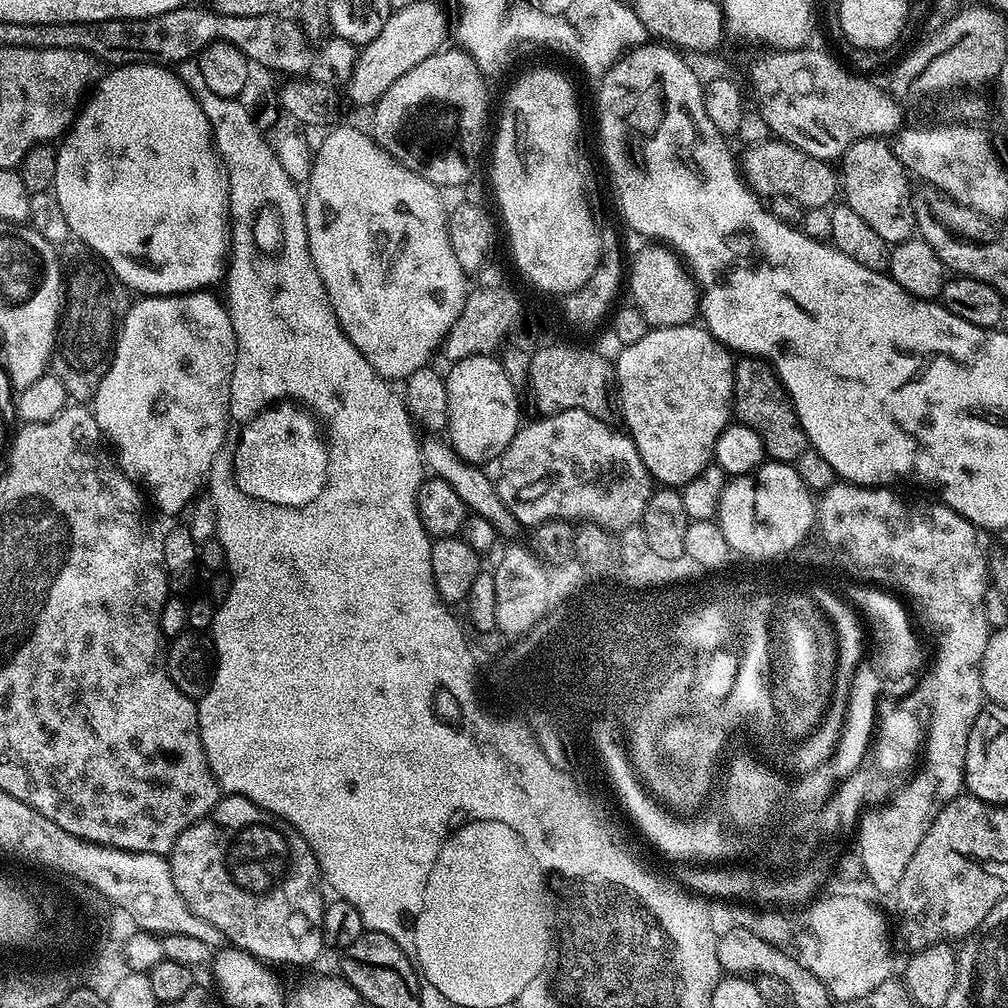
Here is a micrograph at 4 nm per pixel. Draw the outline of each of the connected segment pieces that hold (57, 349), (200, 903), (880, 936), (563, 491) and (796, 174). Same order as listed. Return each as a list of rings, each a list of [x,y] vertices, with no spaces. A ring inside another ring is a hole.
[[[84,254],[72,265],[67,265],[66,275],[62,280],[62,315],[58,321],[56,345],[52,348],[50,372],[66,386],[66,394],[72,402],[90,402],[96,397],[98,386],[106,374],[108,365],[112,363],[112,354],[116,347],[116,337],[119,333],[125,312],[130,307],[130,289],[119,280],[107,264],[95,254]]]
[[[221,795],[209,815],[178,834],[178,842],[174,842],[167,861],[174,886],[178,886],[178,894],[182,894],[186,906],[190,906],[198,918],[206,918],[210,926],[218,926],[233,949],[247,952],[269,965],[312,964],[319,958],[320,951],[325,951],[326,899],[320,893],[320,864],[304,836],[281,816],[270,814],[241,796]]]
[[[834,899],[828,900],[828,903],[820,904],[817,907],[815,904],[807,910],[803,920],[803,931],[800,935],[801,946],[803,951],[802,957],[804,962],[810,964],[813,968],[810,974],[814,974],[814,978],[818,978],[824,983],[824,988],[827,990],[829,997],[833,1001],[836,1000],[860,1000],[863,1001],[874,990],[874,986],[882,986],[882,982],[886,982],[892,975],[892,948],[888,945],[888,924],[884,921],[884,916],[872,904],[867,904],[867,899]]]
[[[581,408],[574,410],[562,410],[553,416],[545,416],[543,418],[536,418],[533,424],[525,423],[514,434],[514,438],[510,442],[510,446],[506,446],[504,455],[498,461],[500,467],[500,477],[495,477],[494,483],[496,486],[496,493],[500,495],[502,503],[508,507],[510,514],[517,522],[517,525],[535,526],[538,524],[545,524],[548,520],[566,520],[569,522],[577,522],[576,520],[584,520],[585,525],[603,528],[609,534],[619,534],[624,528],[632,525],[639,525],[644,518],[644,511],[650,502],[652,493],[654,491],[654,481],[652,475],[646,470],[646,466],[642,462],[642,458],[638,454],[638,450],[634,446],[632,437],[628,435],[627,431],[621,430],[619,427],[611,428],[611,423],[608,420],[599,420],[594,414],[590,414]]]
[[[775,138],[745,147],[743,151],[742,174],[761,197],[786,194],[788,198],[795,198],[805,210],[828,208],[837,199],[838,172],[829,161],[814,158],[814,154],[806,154],[793,144]]]

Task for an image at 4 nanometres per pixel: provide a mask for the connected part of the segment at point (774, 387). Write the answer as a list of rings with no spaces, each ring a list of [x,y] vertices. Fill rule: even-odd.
[[[759,358],[735,361],[736,377],[732,387],[732,410],[739,423],[750,426],[762,438],[765,453],[776,462],[795,462],[809,448],[808,435],[792,405],[792,399],[776,376],[771,364]]]

